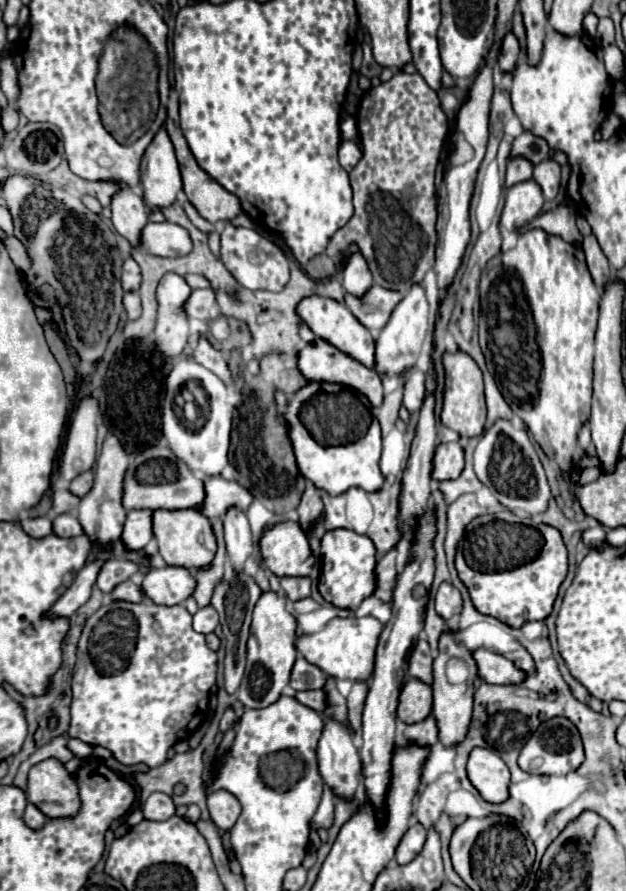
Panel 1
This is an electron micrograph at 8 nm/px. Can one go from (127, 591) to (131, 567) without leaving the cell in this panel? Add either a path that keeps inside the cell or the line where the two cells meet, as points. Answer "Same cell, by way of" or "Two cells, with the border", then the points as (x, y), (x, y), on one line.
Two cells, with the border (108, 597), (109, 593), (111, 592), (111, 589), (115, 588), (115, 585), (121, 584), (126, 580), (134, 578)

